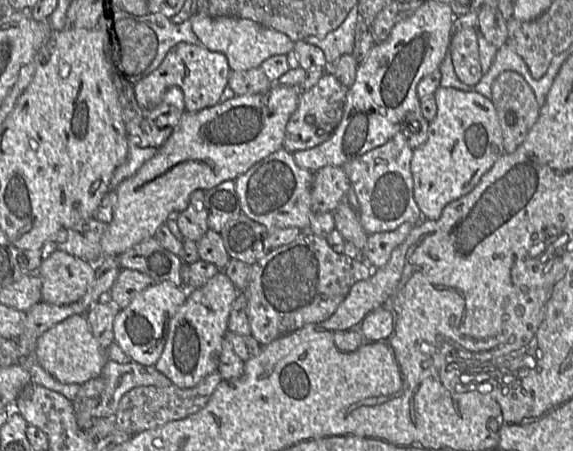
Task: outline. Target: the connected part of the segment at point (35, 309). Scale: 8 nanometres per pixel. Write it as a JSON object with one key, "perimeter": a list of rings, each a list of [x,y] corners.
{"perimeter":[[[43,300],[26,311],[23,332],[16,339],[21,356],[33,355],[38,338],[62,320],[74,315],[85,314],[85,306],[75,302],[69,305],[54,305]]]}

